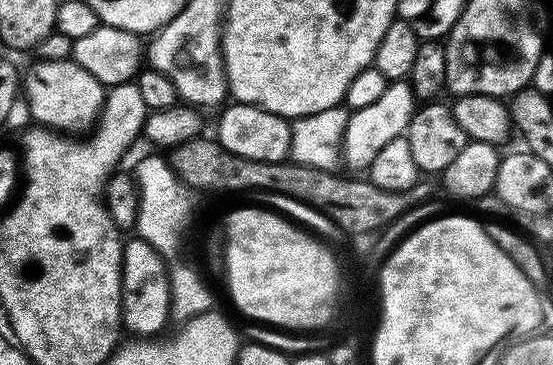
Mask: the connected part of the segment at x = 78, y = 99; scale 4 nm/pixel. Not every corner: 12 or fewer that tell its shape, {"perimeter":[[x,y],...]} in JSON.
{"perimeter":[[40,58],[22,74],[31,121],[91,127],[103,84],[75,60]]}

